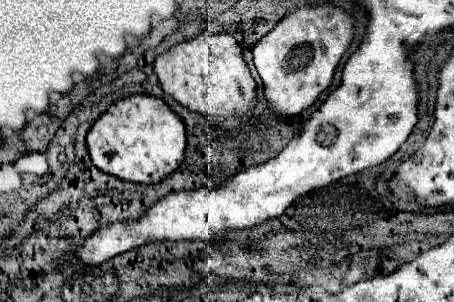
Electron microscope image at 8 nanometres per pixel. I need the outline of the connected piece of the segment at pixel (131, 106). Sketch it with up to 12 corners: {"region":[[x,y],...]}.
{"region":[[133,95],[87,135],[95,167],[155,185],[185,161],[183,121]]}

